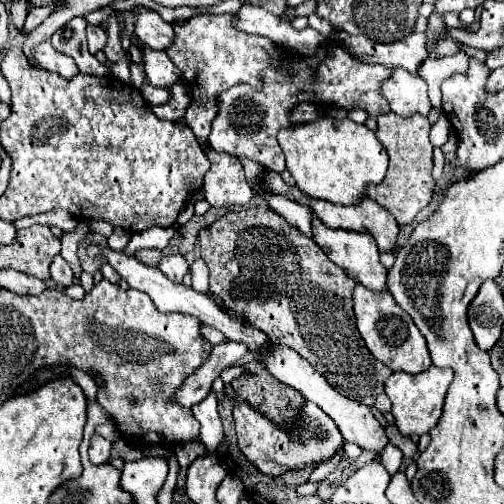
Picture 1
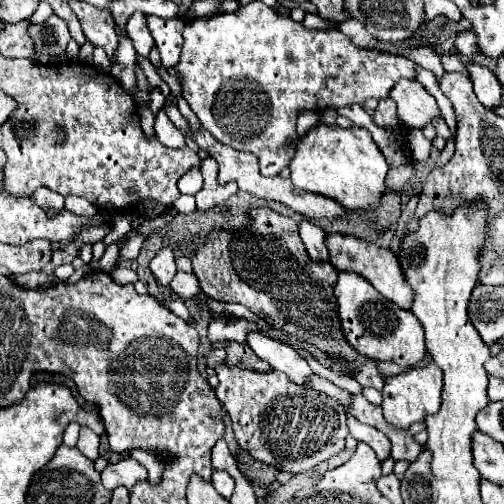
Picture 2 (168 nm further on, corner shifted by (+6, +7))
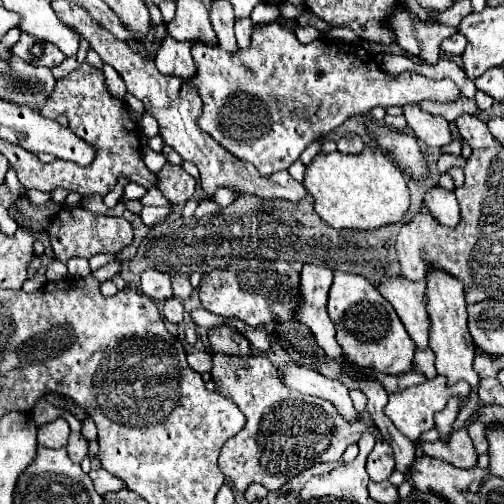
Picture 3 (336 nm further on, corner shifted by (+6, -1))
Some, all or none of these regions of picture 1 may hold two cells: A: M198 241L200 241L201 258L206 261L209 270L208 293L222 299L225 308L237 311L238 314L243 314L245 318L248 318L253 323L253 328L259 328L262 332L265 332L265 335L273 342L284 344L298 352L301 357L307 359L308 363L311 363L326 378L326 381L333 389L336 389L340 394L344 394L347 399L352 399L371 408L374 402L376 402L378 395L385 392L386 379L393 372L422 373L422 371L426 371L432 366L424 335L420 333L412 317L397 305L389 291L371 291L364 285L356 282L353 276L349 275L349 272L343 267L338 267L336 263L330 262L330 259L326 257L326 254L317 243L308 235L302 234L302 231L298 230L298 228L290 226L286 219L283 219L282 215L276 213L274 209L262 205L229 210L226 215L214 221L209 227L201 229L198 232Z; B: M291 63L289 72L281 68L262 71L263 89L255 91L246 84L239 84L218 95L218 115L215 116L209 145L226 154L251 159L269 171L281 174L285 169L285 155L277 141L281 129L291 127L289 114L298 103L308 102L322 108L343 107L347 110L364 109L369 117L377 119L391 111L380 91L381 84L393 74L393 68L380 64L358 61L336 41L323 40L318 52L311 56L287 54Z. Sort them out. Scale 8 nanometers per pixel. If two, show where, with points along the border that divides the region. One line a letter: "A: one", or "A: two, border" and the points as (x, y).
A: two, border (358, 283), (352, 289), (352, 308), (356, 328), (369, 351), (393, 371)
B: one

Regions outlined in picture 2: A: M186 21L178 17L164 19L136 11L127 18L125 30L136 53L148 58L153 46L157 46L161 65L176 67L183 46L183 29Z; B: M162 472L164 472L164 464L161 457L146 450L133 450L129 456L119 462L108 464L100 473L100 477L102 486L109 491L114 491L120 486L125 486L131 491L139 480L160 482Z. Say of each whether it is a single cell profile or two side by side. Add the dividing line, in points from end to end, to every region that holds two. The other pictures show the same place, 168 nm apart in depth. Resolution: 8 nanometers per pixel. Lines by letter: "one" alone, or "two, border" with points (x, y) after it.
A: two, border (147, 15), (146, 25), (155, 44)
B: two, border (129, 456), (133, 456), (144, 466), (147, 471), (147, 479)

